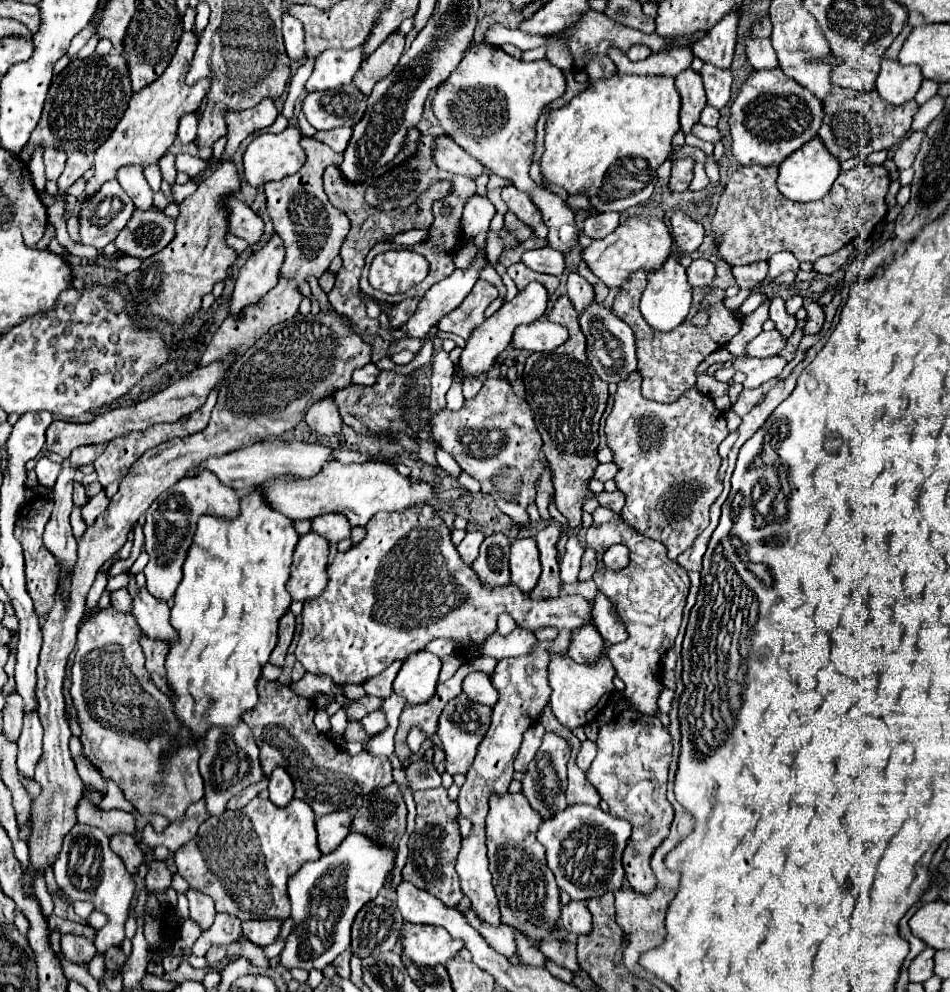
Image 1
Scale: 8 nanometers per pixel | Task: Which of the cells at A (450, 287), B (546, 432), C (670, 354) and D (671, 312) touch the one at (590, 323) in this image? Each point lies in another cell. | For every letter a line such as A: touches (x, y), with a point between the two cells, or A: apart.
A: apart
B: touches (586, 354)
C: touches (632, 331)
D: apart

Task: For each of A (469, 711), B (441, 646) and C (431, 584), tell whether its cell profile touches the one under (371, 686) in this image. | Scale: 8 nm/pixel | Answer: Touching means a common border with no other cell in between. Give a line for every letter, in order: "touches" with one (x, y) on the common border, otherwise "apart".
A: apart
B: apart
C: touches (381, 671)

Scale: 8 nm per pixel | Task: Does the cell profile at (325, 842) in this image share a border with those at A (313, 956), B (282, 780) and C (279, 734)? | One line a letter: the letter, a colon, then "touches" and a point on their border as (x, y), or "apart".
A: touches (337, 845)
B: apart
C: touches (334, 811)

